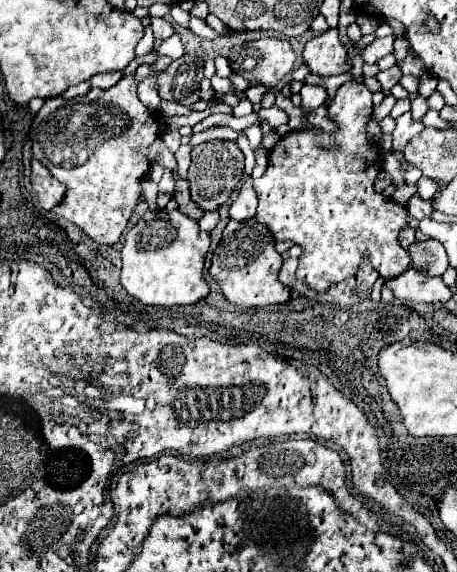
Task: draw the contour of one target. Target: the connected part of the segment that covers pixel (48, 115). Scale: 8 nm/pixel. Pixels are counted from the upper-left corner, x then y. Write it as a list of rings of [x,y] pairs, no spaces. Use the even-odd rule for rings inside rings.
[[[125,76],[107,90],[91,88],[85,96],[77,96],[73,100],[61,100],[61,98],[45,100],[43,108],[33,118],[33,128],[29,130],[29,138],[33,142],[33,156],[57,180],[67,184],[67,194],[63,202],[55,206],[51,212],[79,226],[95,242],[115,244],[121,232],[125,230],[135,204],[141,198],[139,178],[149,168],[145,154],[147,154],[147,146],[161,136],[159,126],[161,126],[161,118],[151,110],[147,110],[137,98],[135,76]]]

